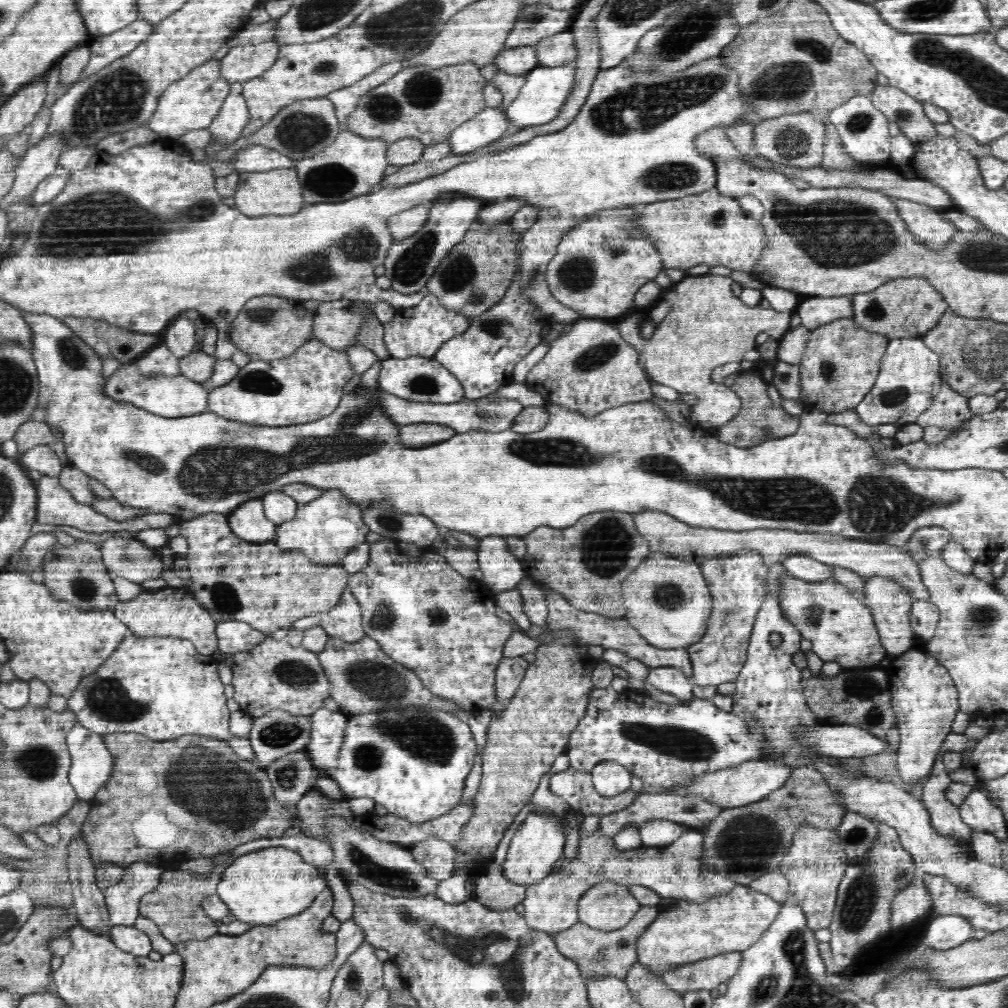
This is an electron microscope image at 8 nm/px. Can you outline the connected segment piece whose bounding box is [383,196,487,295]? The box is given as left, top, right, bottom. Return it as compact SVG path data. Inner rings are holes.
M444 196L429 205L428 218L424 226L416 231L416 234L409 235L406 240L394 240L388 248L388 254L384 258L385 275L390 278L391 289L400 294L414 294L426 287L429 277L436 270L440 260L448 254L452 246L456 246L468 232L480 210L487 206L483 199L474 196L458 196L450 200L450 196Z

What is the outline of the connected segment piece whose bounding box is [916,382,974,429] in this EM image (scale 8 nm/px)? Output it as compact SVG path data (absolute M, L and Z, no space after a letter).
M942 382L940 393L932 401L930 408L920 414L916 423L924 428L938 426L941 429L951 429L959 426L963 421L972 419L970 399L952 390L948 382Z

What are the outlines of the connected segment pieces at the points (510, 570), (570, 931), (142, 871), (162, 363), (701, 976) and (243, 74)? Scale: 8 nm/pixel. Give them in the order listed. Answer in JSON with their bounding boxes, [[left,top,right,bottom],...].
[[474,536,527,594],[553,907,657,981],[102,861,164,926],[137,343,181,376],[658,952,740,994],[220,41,280,84]]

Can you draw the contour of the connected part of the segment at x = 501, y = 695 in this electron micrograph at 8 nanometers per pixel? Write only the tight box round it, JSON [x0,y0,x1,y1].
[490,656,528,715]

